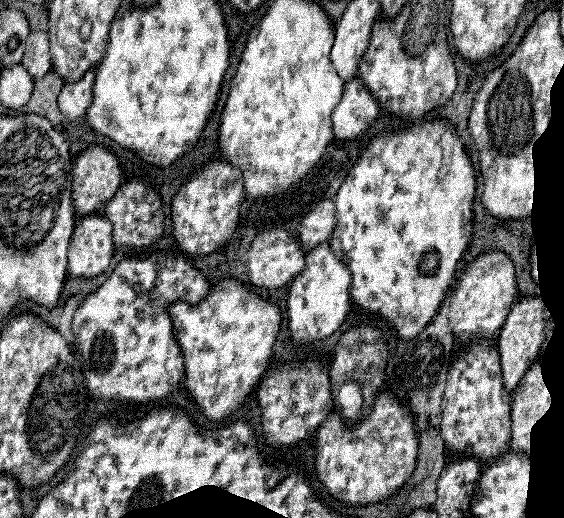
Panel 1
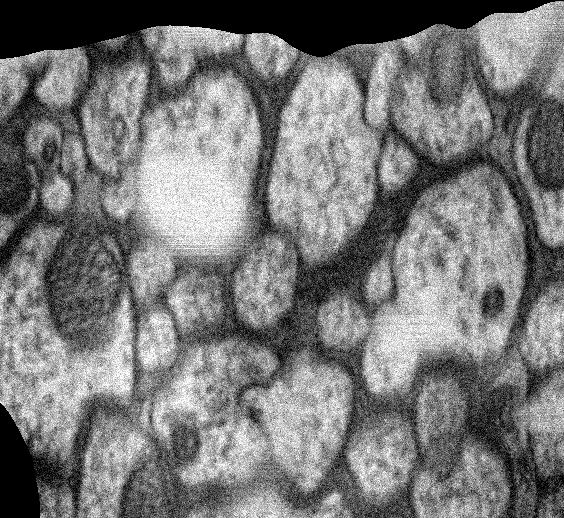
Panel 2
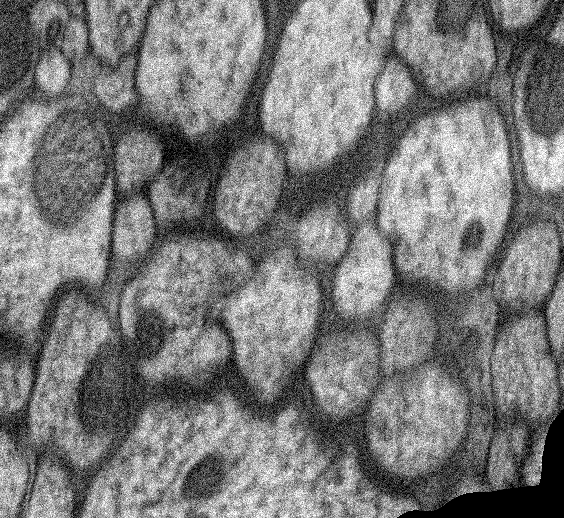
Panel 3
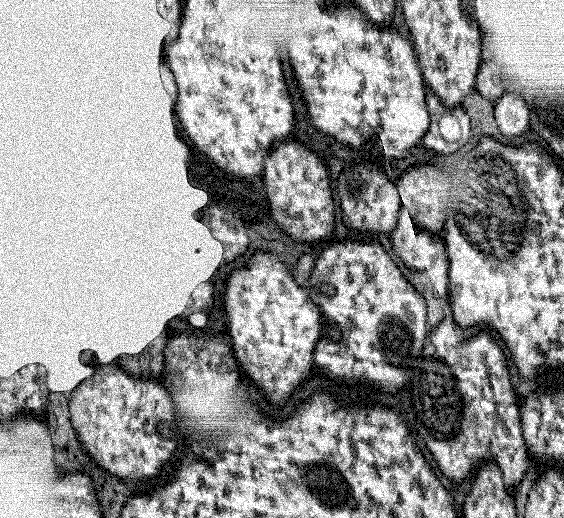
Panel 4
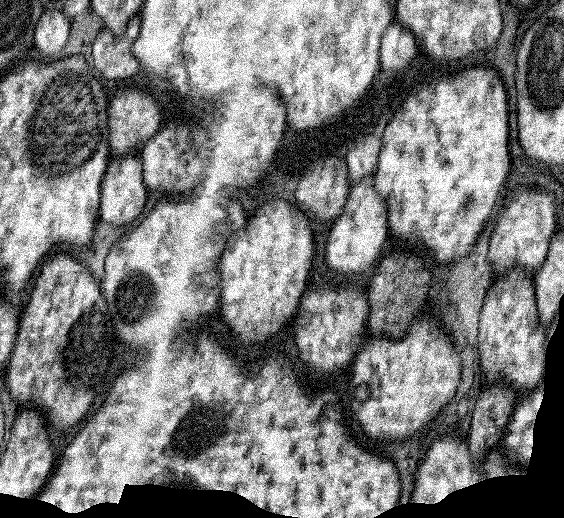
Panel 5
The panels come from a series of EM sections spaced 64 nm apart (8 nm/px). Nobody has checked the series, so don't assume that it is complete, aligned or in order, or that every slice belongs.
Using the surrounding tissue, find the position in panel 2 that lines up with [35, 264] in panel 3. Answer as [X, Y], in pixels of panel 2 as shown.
[61, 380]

